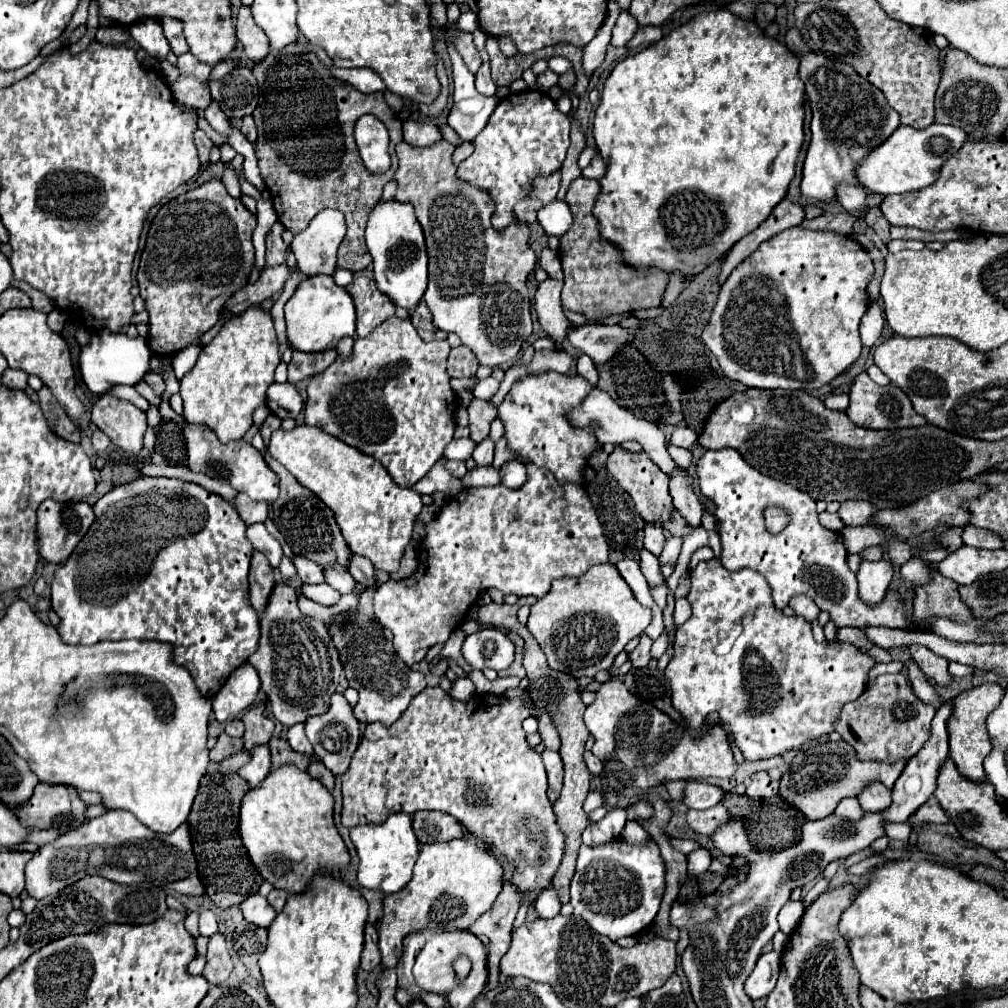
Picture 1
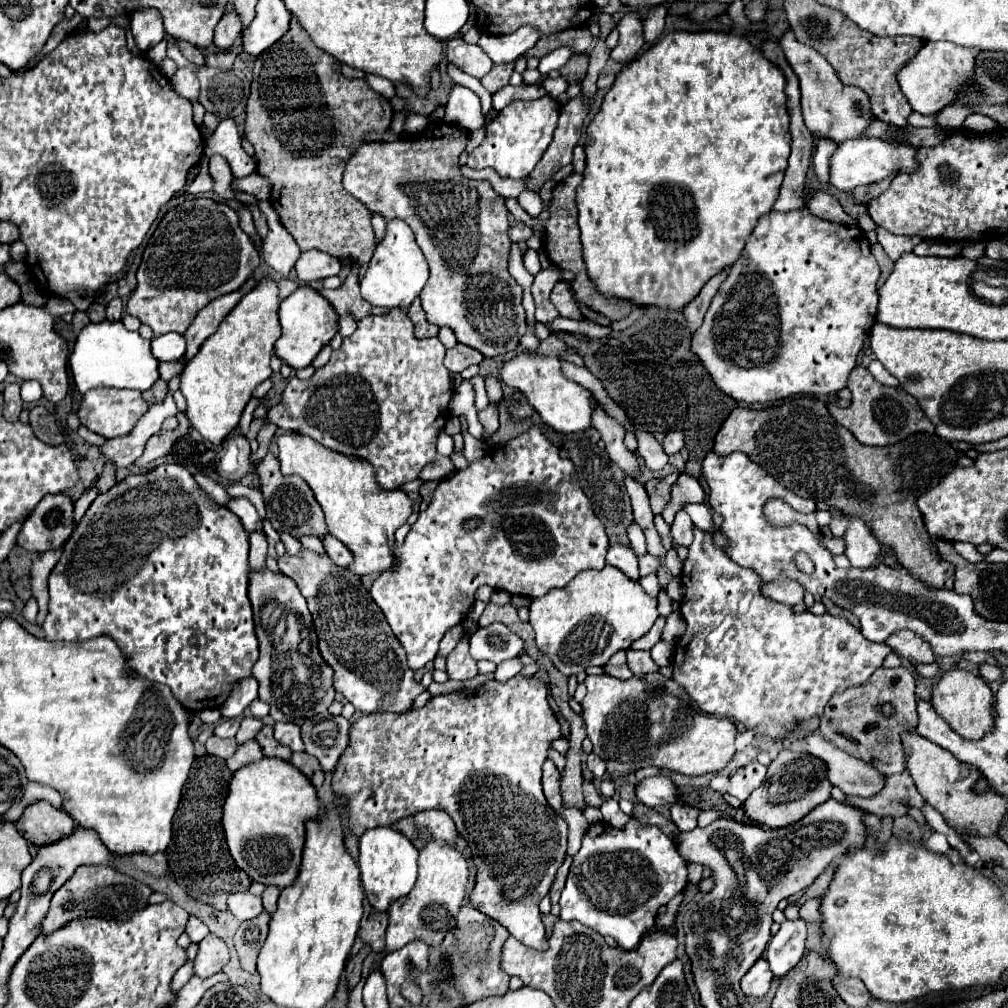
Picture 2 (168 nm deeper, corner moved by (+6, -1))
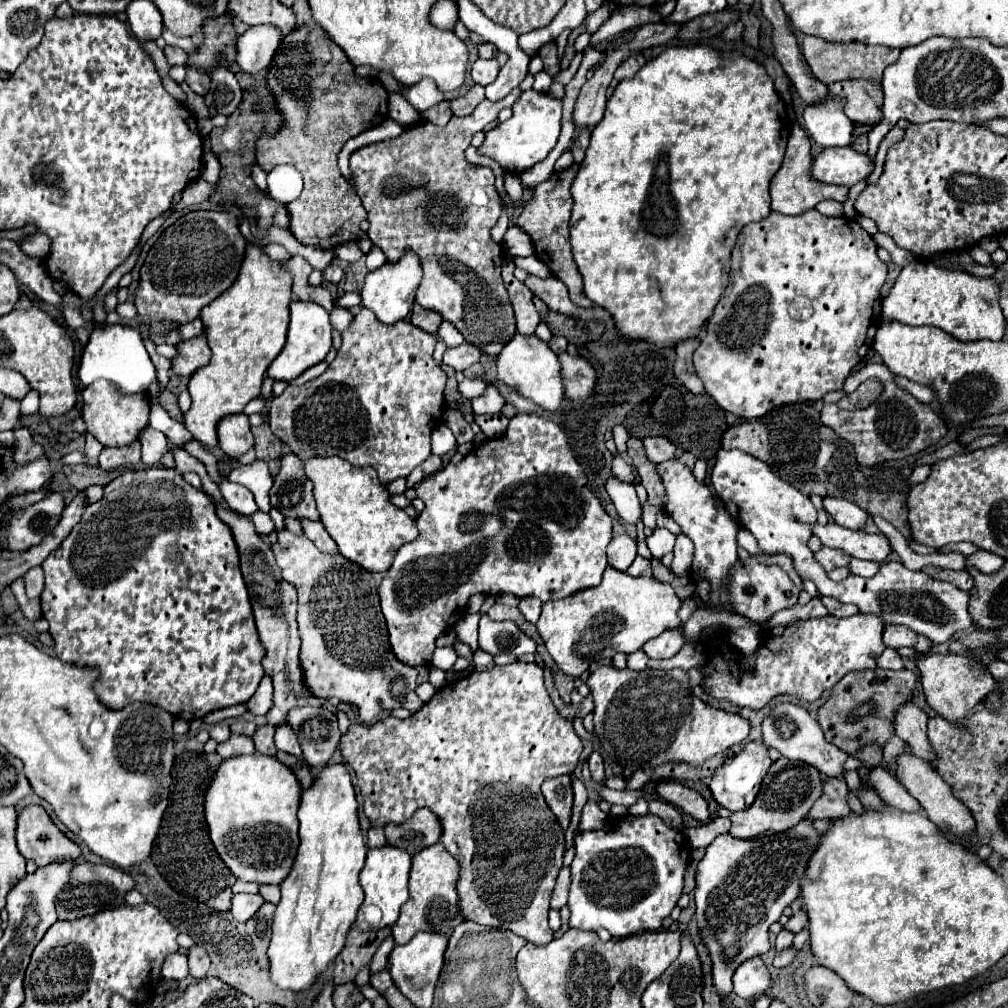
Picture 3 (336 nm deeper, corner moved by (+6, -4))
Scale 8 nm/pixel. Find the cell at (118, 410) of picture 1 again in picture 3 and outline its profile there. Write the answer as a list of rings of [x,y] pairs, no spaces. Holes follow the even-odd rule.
[[[95,381],[91,387],[83,391],[83,419],[87,423],[87,431],[105,447],[123,447],[139,437],[139,433],[147,427],[149,417],[149,395],[121,393],[111,381]]]

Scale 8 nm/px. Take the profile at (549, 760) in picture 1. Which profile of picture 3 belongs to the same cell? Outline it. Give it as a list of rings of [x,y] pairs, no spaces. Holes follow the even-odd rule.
[[[563,775],[559,779],[547,779],[541,785],[541,793],[549,805],[549,809],[555,813],[559,825],[567,829],[571,821],[571,807],[573,807],[573,789],[571,789],[571,777]]]

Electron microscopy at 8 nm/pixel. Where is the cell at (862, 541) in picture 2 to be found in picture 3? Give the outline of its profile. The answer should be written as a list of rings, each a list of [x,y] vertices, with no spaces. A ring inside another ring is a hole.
[[[825,497],[823,499],[823,507],[825,511],[831,515],[831,519],[843,527],[859,527],[863,529],[865,527],[865,521],[867,521],[867,513],[847,501],[847,499],[841,499],[841,497]]]

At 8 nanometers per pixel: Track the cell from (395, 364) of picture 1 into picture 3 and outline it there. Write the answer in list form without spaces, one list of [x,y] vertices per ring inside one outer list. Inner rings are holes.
[[[361,307],[343,331],[343,343],[327,371],[305,385],[287,385],[287,389],[271,401],[269,427],[273,435],[289,445],[301,461],[337,455],[351,465],[375,467],[383,485],[397,477],[407,477],[413,467],[431,455],[431,431],[441,423],[445,407],[443,391],[447,375],[433,361],[433,349],[435,335],[429,335],[407,321],[383,325],[371,309]]]

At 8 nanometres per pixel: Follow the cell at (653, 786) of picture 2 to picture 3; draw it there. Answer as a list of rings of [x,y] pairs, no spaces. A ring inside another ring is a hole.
[[[601,787],[599,789],[599,799],[611,803],[611,805],[625,805],[631,807],[639,797],[643,797],[643,791],[633,791],[633,789],[623,789],[623,791],[615,791],[609,787]]]

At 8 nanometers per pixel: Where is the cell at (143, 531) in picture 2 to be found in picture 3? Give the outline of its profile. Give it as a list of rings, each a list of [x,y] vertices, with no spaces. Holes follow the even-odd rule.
[[[153,467],[153,469],[141,469],[141,471],[125,471],[123,475],[107,483],[103,499],[89,505],[83,511],[81,521],[71,529],[67,539],[55,551],[49,553],[49,557],[43,561],[41,567],[45,571],[45,589],[41,593],[41,613],[49,621],[49,633],[55,641],[55,655],[65,663],[85,667],[85,669],[95,669],[99,677],[93,683],[93,691],[97,699],[109,709],[117,711],[135,701],[141,701],[141,703],[151,703],[155,707],[161,707],[167,713],[177,715],[181,719],[193,721],[193,719],[201,719],[203,715],[211,711],[231,707],[237,703],[247,703],[257,691],[259,681],[265,675],[263,665],[261,665],[265,657],[265,647],[255,627],[253,607],[249,601],[247,585],[243,583],[243,575],[239,569],[239,553],[237,553],[233,535],[229,527],[217,517],[215,505],[209,499],[209,495],[191,487],[175,469]]]

